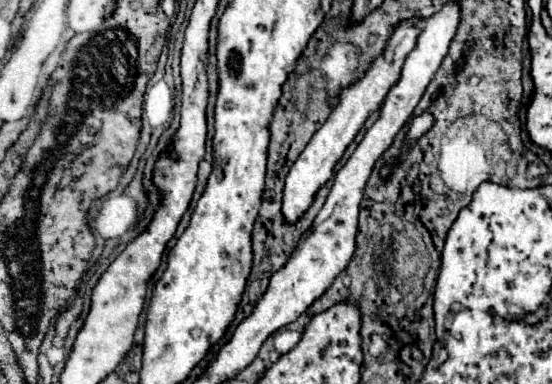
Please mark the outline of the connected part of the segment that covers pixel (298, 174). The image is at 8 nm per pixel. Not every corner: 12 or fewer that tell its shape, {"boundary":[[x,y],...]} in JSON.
{"boundary":[[398,22],[364,76],[286,176],[282,218],[298,222],[370,112],[398,84],[420,36]]}

